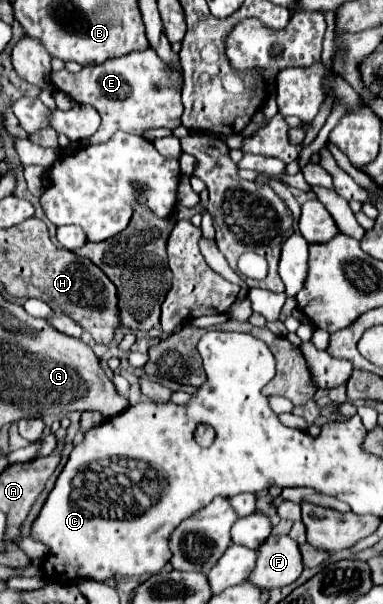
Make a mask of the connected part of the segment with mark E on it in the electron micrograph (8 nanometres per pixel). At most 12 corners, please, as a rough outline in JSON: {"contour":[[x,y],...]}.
{"contour":[[152,49],[52,71],[100,113],[88,139],[180,125],[182,75]]}

